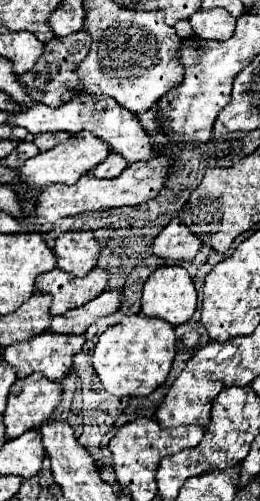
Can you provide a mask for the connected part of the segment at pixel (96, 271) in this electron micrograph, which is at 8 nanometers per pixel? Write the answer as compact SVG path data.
M58 267L38 275L36 289L52 295L50 313L60 315L70 309L76 309L94 297L98 297L108 283L108 273L100 267L94 267L86 277L72 277L66 271L60 271Z

